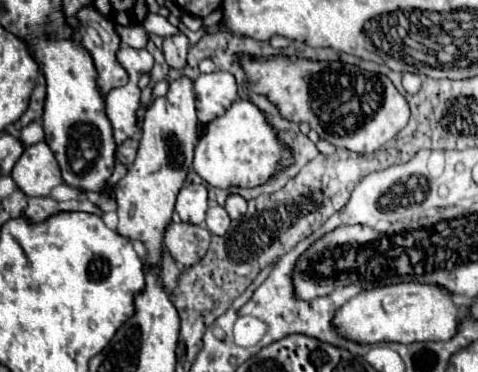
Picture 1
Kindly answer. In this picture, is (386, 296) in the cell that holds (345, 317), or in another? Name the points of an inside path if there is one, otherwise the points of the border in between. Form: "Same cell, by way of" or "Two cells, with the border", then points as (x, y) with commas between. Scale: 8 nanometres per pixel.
Same cell, by way of (377, 296)

